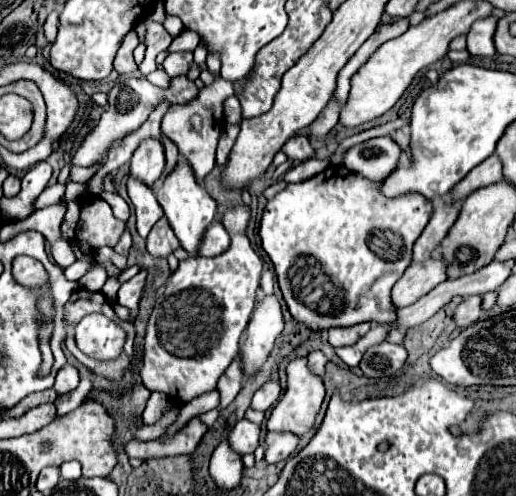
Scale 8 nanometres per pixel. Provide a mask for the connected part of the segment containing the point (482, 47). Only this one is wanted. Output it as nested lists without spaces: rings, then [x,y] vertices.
[[[488,16],[488,18],[480,18],[472,24],[470,32],[468,32],[468,52],[472,56],[494,56],[496,48],[494,48],[494,30],[496,30],[496,16]]]

